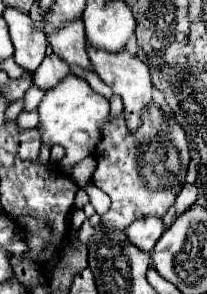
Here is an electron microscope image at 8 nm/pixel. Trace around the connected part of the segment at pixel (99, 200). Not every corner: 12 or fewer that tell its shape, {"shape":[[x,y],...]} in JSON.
{"shape":[[91,181],[81,185],[95,211],[107,213],[111,199],[97,189]]}

